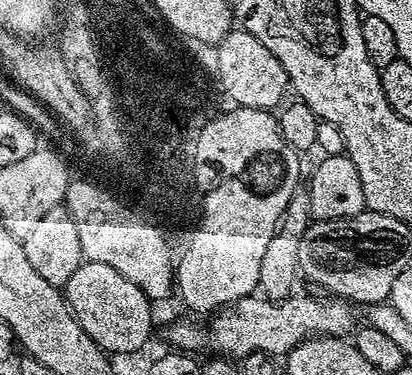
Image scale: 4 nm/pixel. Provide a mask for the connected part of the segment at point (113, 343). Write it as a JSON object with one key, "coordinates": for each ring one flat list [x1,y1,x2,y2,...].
{"coordinates":[[87,259,76,274,68,278,64,295,79,326,102,347,103,352,134,352,149,342,151,301,135,284,128,282,124,274,112,270,112,266]]}

